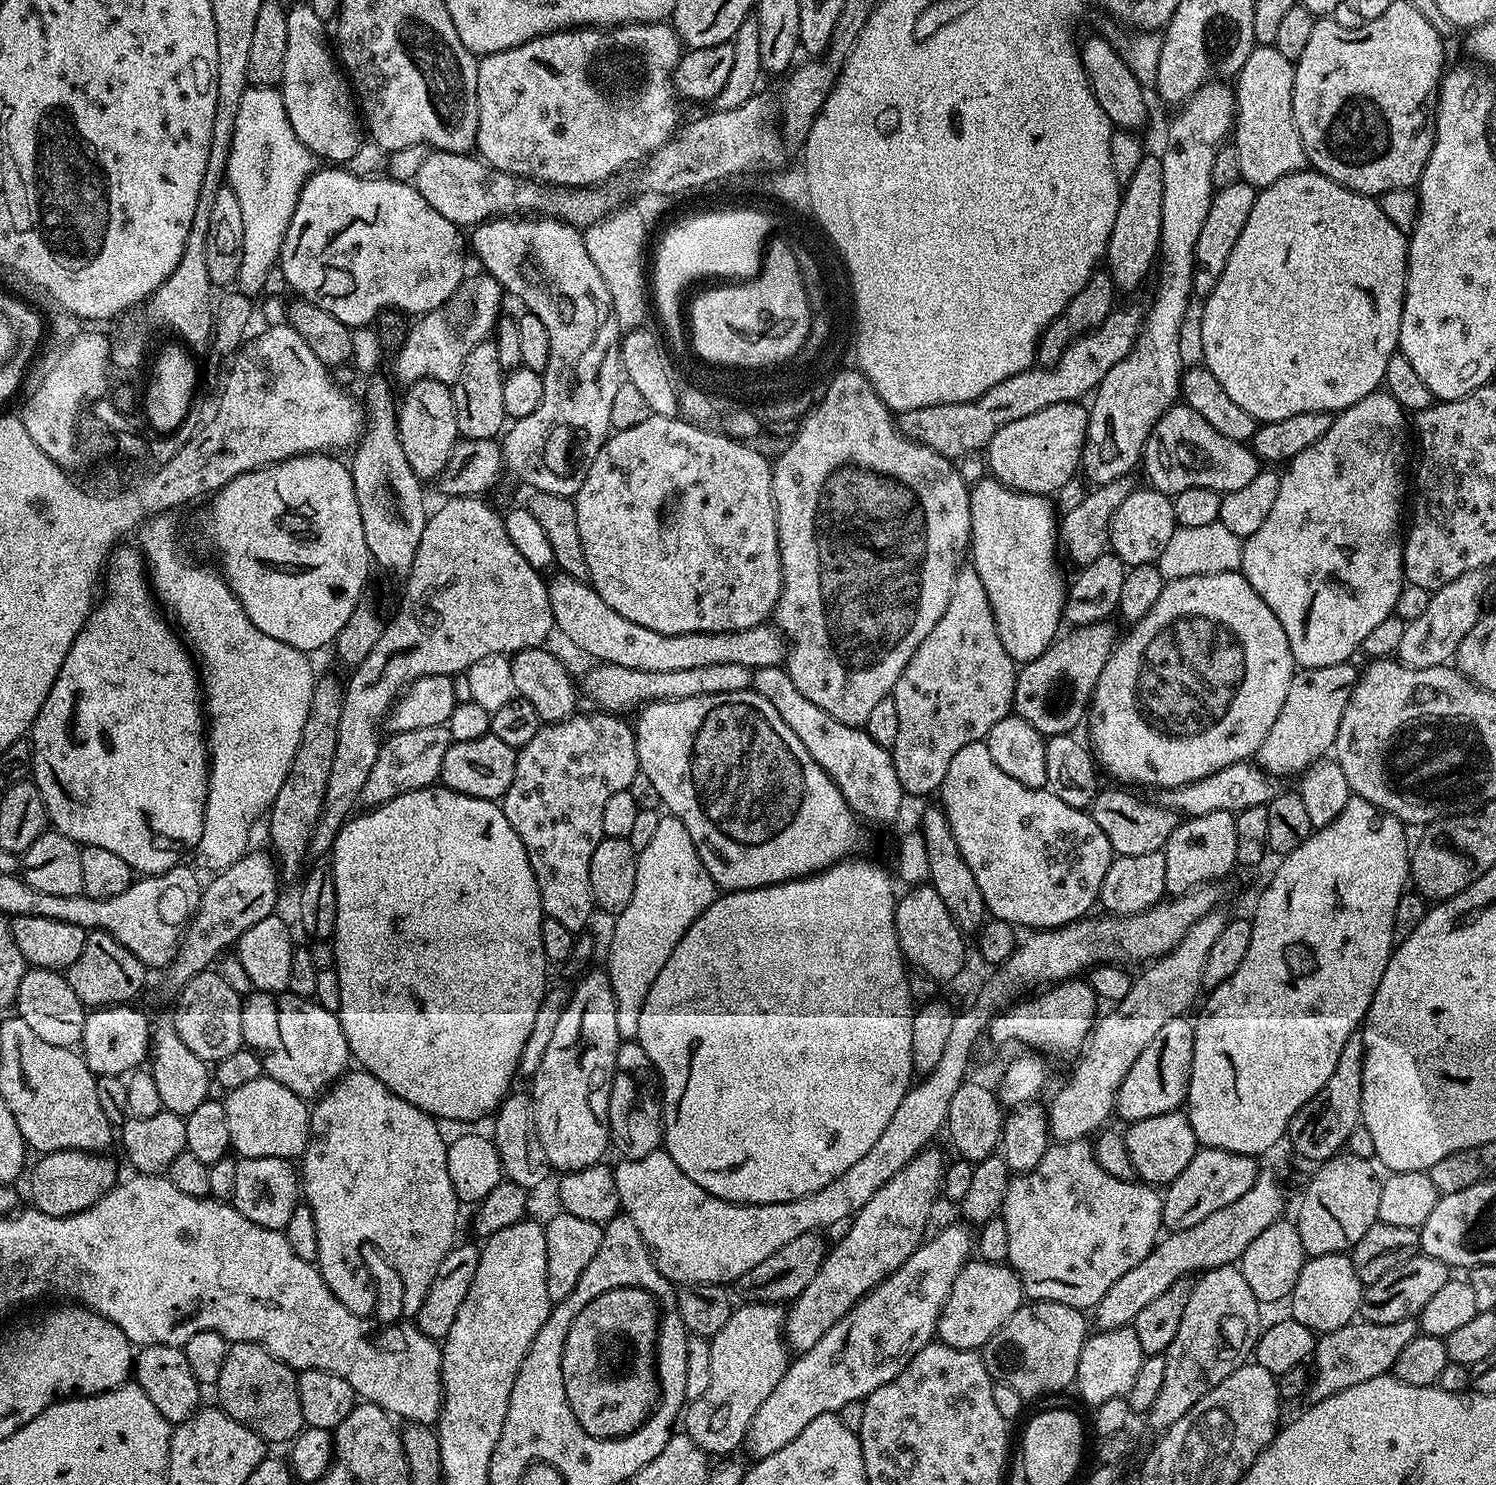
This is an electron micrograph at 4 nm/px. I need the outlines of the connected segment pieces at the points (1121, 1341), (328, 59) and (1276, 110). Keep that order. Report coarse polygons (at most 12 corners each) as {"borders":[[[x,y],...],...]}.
{"borders":[[[1135,1327],[1093,1331],[1075,1391],[1127,1397],[1145,1355]],[[307,2],[286,18],[286,114],[324,162],[360,152],[354,93]],[[1268,46],[1235,77],[1234,143],[1253,188],[1306,168],[1295,67]]]}

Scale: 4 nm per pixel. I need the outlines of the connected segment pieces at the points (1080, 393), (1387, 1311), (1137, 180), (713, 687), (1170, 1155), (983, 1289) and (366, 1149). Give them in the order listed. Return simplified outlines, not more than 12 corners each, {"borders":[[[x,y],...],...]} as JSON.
{"borders":[[[1113,307],[1053,368],[970,402],[918,406],[900,433],[957,458],[1002,426],[1083,401],[1130,354],[1141,309]],[[1417,1254],[1363,1289],[1369,1324],[1420,1312],[1450,1279],[1448,1265]],[[1146,154],[1120,194],[1106,271],[1121,293],[1153,271],[1162,162]],[[595,665],[582,680],[597,709],[749,691],[753,669],[647,672]],[[1180,1110],[1131,1121],[1137,1177],[1171,1184],[1198,1151]],[[969,1259],[936,1324],[939,1343],[983,1349],[1020,1309],[1007,1263]],[[349,1070],[311,1105],[320,1277],[415,1317],[462,1205],[437,1117]]]}

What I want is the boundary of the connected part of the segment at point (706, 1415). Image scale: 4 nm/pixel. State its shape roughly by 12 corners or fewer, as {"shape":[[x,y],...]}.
{"shape":[[744,1302],[710,1337],[710,1387],[683,1431],[745,1443],[790,1363],[785,1309]]}

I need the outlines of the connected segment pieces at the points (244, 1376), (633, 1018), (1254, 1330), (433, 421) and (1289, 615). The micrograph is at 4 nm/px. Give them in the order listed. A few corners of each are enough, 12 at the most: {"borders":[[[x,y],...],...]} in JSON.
{"borders":[[[229,1343],[214,1392],[265,1442],[305,1427],[297,1373],[261,1344]],[[661,815],[636,858],[606,971],[632,1042],[674,946],[716,901],[690,833]],[[1237,1265],[1193,1285],[1146,1420],[1163,1432],[1253,1355]],[[414,381],[398,434],[421,482],[435,481],[460,436],[449,385]],[[1406,409],[1287,461],[1240,571],[1300,668],[1347,664],[1404,579]]]}

